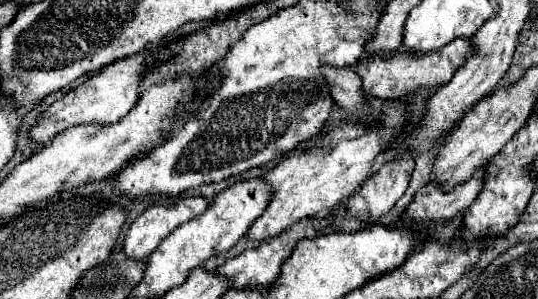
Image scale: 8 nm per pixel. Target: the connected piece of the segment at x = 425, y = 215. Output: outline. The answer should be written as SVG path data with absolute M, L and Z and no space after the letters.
M484 166L476 170L464 186L456 186L456 190L448 190L448 194L444 194L436 182L428 182L414 194L414 202L408 206L406 214L420 224L426 220L450 220L476 200L480 186L484 186Z

